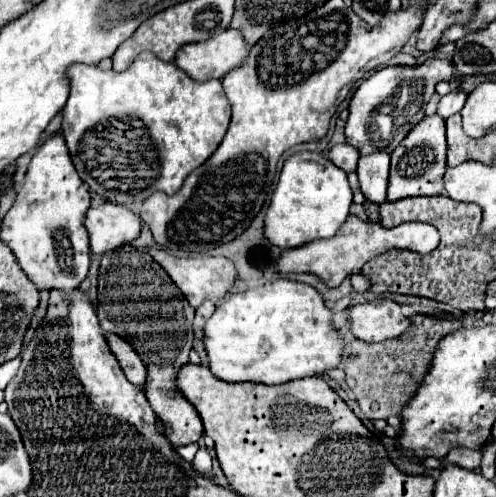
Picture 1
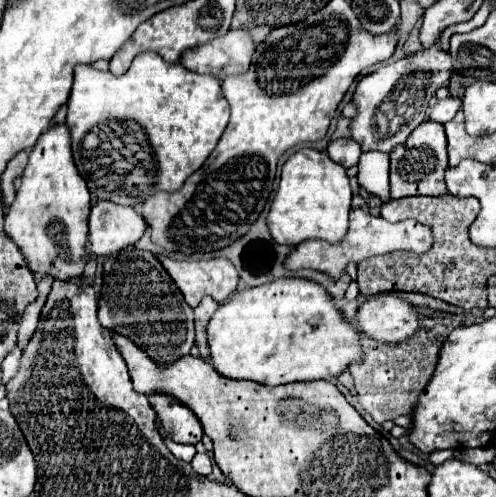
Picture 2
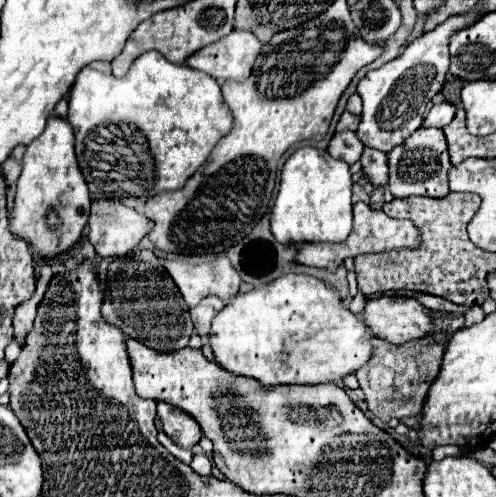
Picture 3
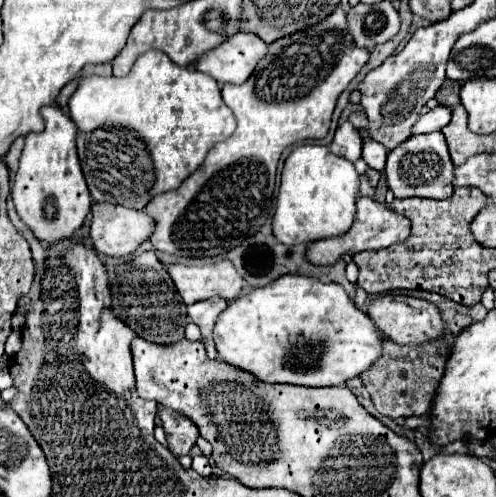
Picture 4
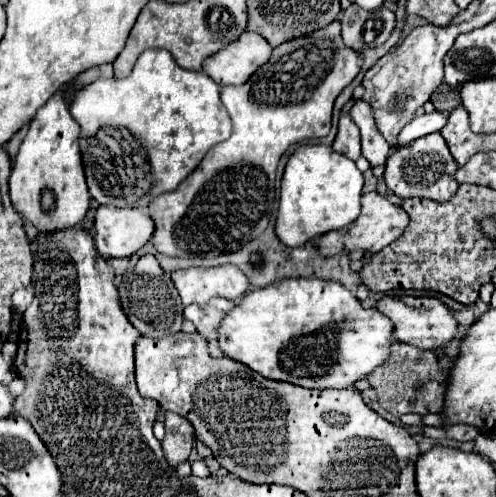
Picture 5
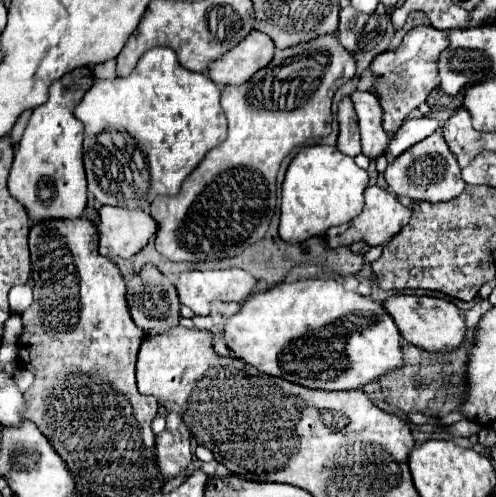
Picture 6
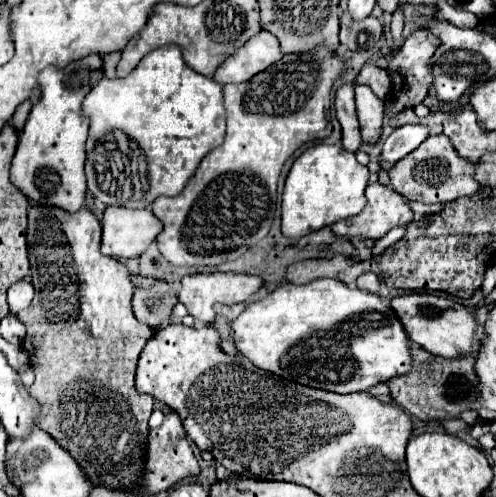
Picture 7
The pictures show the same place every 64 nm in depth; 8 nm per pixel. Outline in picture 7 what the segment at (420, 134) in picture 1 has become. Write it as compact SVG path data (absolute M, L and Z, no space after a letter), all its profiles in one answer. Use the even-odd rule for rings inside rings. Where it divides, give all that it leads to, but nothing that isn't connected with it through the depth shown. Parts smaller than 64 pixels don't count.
M432 134L424 144L420 144L416 150L412 150L408 156L398 160L390 170L390 186L402 194L406 200L418 200L428 206L444 204L450 200L456 200L460 196L472 196L480 186L472 180L476 164L456 156L456 150L452 148L450 140L444 134Z

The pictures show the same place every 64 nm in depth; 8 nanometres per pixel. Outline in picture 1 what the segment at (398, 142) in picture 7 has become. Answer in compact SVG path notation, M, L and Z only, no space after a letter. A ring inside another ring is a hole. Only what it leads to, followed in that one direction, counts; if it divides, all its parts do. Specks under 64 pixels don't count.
M454 88L450 94L446 94L446 96L440 100L436 112L438 112L442 118L450 118L452 114L456 114L456 112L462 110L464 102L466 102L466 92L464 92L462 88Z

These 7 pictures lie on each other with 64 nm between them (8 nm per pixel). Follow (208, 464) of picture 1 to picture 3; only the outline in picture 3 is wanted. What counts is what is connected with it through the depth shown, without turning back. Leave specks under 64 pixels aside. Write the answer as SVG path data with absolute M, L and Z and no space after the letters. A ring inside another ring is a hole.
M198 454L198 456L194 456L194 460L190 462L190 466L192 466L198 474L210 474L210 470L212 470L212 462L208 460L206 454Z

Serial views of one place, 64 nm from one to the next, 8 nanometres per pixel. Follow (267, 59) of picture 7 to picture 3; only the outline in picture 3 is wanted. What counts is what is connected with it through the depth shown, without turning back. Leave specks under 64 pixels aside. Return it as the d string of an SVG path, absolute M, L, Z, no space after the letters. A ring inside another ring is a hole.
M232 30L222 40L186 58L186 64L210 74L220 84L226 80L246 80L260 54L262 42L248 30Z

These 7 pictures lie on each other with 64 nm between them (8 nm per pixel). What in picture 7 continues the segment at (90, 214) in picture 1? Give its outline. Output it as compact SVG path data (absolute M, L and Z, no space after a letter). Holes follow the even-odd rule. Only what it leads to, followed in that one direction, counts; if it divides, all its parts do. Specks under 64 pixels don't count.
M108 206L100 220L102 254L110 258L138 258L162 230L150 210L128 210Z

